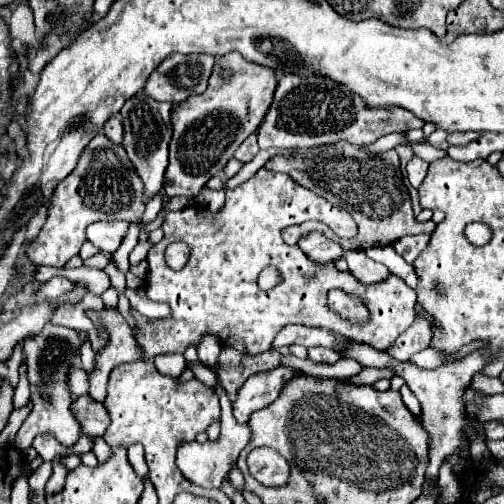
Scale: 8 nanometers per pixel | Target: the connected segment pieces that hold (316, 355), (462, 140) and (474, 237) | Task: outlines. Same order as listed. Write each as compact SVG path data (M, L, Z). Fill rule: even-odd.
M313 347L313 349L309 349L309 359L321 361L321 363L337 363L337 361L339 361L339 355L337 355L333 349Z
M449 133L449 135L447 135L447 141L449 141L449 145L463 147L463 145L469 145L471 141L475 141L475 139L479 139L479 137L481 137L481 133L461 133L461 135Z
M471 223L465 227L467 239L475 246L483 246L491 239L491 229L484 223Z

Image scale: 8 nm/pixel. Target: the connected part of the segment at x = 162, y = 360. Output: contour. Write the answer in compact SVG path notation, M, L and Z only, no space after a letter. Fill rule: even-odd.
M179 353L177 355L157 355L153 363L159 369L159 373L171 375L171 377L179 377L185 371L185 359Z

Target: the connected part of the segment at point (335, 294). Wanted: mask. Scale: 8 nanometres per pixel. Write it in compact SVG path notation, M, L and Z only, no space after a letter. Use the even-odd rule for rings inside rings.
M333 289L328 293L328 305L331 311L341 315L351 325L365 325L369 321L369 311L361 299L350 297L343 291Z

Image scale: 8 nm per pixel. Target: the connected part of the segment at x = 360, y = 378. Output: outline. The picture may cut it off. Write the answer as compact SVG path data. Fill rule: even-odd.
M363 367L357 375L353 375L351 379L341 379L343 383L357 383L357 385L371 385L375 383L377 379L383 379L383 377L393 377L393 373L389 369L375 369L375 367Z

